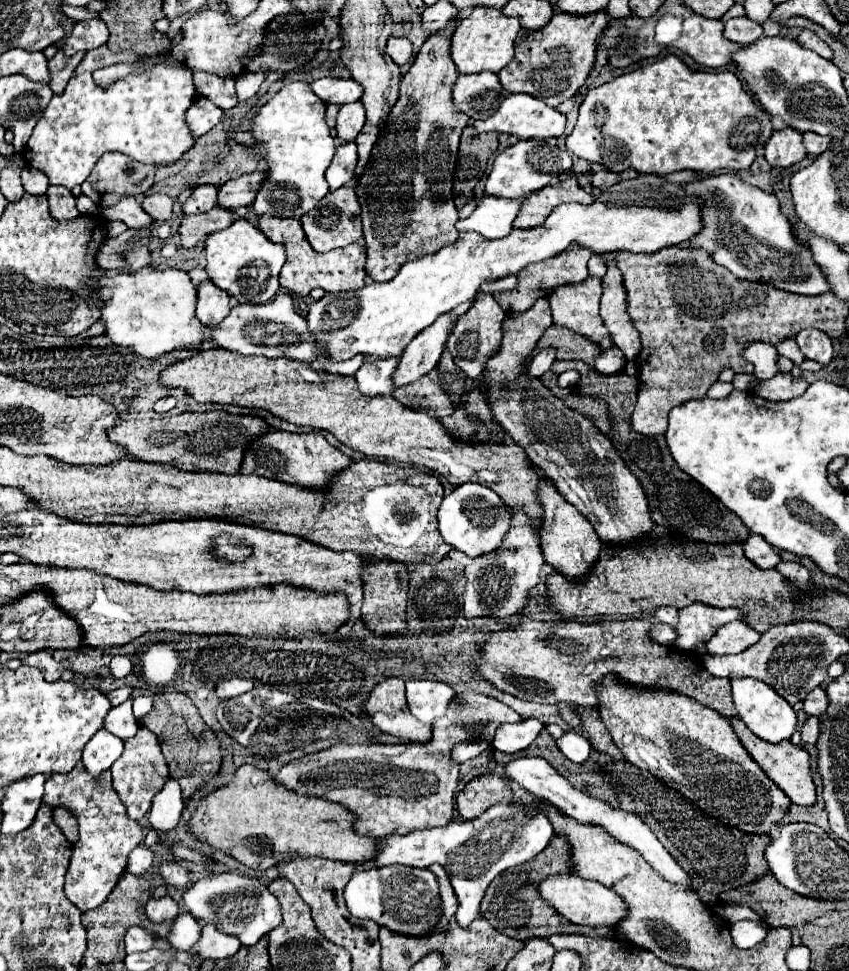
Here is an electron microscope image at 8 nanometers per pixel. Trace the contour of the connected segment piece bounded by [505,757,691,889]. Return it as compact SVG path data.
M521 757L521 759L515 759L511 763L505 765L505 775L513 781L517 781L519 785L523 785L527 791L531 791L533 795L537 795L539 799L555 805L559 811L563 811L565 815L573 817L575 821L583 823L583 825L597 825L597 827L603 827L609 835L613 835L619 843L625 843L633 849L637 849L645 861L649 865L653 865L653 869L657 869L667 881L671 883L677 883L677 885L683 885L687 889L691 889L691 883L689 883L689 877L685 875L685 871L677 865L677 861L665 851L665 847L659 843L659 839L655 837L655 833L641 821L641 817L637 817L635 813L627 813L627 811L621 811L621 809L613 809L611 805L607 805L605 801L597 799L597 797L591 797L579 789L575 789L565 777L561 777L545 759L537 759L537 757Z

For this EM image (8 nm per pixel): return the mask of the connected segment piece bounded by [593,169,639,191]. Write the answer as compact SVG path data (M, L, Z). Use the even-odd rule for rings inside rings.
M629 169L629 171L623 171L623 173L611 173L611 171L599 171L593 175L593 187L595 189L607 189L619 181L625 181L625 179L633 179L637 177L639 173L635 169Z

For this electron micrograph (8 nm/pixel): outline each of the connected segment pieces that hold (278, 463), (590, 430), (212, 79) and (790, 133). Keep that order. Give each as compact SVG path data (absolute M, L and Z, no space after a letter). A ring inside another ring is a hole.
M269 429L267 433L253 439L251 445L247 447L241 463L241 473L245 475L255 473L261 477L271 477L283 483L305 485L305 487L325 487L331 481L331 477L343 471L349 463L351 457L329 445L321 433L297 435L279 429Z
M545 297L537 299L533 307L523 313L507 313L501 349L485 367L491 381L489 405L493 417L509 437L527 451L527 457L555 489L593 523L603 543L627 545L649 535L655 527L641 483L623 463L611 439L603 435L589 417L565 407L539 379L529 379L521 367L523 359L531 355L551 323L551 309Z
M189 69L193 73L193 85L199 91L199 95L211 99L217 107L231 109L239 103L237 93L235 93L235 79L231 77L217 77L213 73L205 73L205 71L197 71L197 69Z
M791 127L775 131L765 145L765 157L771 167L789 167L805 159L805 155L801 133Z

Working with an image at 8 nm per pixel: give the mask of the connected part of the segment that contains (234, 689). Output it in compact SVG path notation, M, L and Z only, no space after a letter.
M233 677L233 679L221 681L215 691L217 691L217 697L219 697L219 699L231 699L231 697L237 697L237 695L241 695L241 693L245 693L245 691L251 691L253 687L255 687L253 681Z

